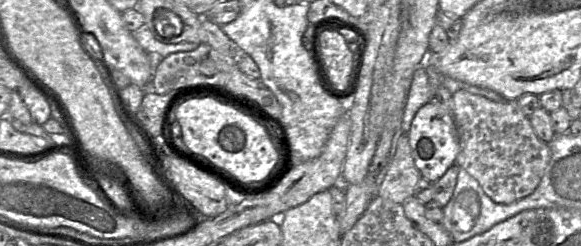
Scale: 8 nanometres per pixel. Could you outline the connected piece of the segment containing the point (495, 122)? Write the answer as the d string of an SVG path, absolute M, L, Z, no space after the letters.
M459 90L452 94L451 114L459 138L456 164L475 178L494 202L511 204L535 191L551 159L551 150L535 134L517 100L495 102Z

